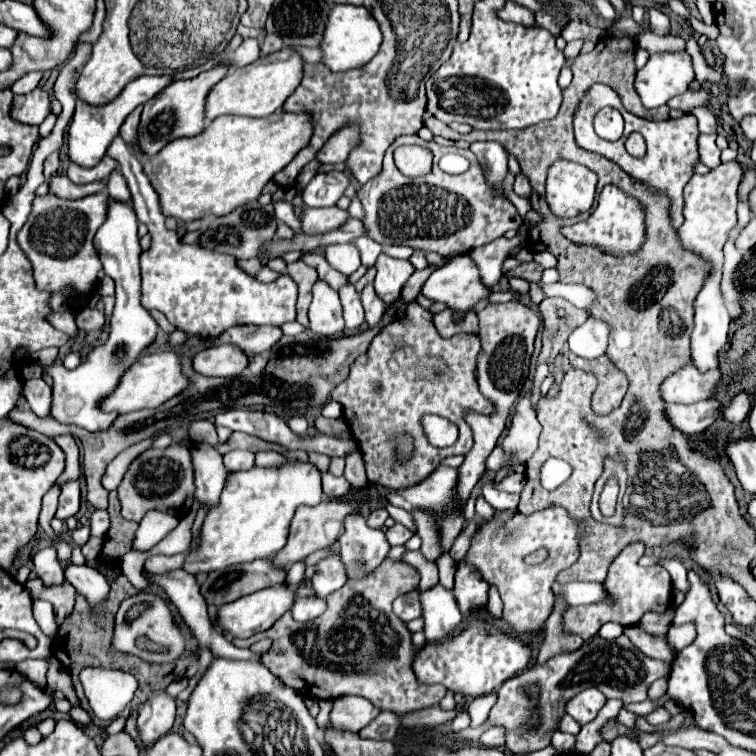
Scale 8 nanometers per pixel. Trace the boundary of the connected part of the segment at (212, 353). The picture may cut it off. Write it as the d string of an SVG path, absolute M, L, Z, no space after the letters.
M221 344L193 356L193 370L203 376L239 376L249 366L249 356L235 344Z

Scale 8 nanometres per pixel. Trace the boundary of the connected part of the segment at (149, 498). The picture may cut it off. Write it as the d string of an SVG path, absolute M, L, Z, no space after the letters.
M171 444L165 450L149 448L141 452L127 468L119 488L119 502L121 502L121 514L125 520L139 522L147 510L161 510L161 512L175 512L185 514L193 504L195 484L193 484L193 464L191 464L191 452L187 446Z

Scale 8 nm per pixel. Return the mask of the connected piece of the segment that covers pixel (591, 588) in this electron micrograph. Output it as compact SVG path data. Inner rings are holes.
M554 582L552 590L555 595L563 596L569 606L599 602L601 598L607 596L607 592L603 592L603 584L597 582L571 582L569 584Z

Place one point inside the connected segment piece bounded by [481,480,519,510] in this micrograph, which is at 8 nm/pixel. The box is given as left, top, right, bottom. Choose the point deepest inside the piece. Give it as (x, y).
(497, 499)

